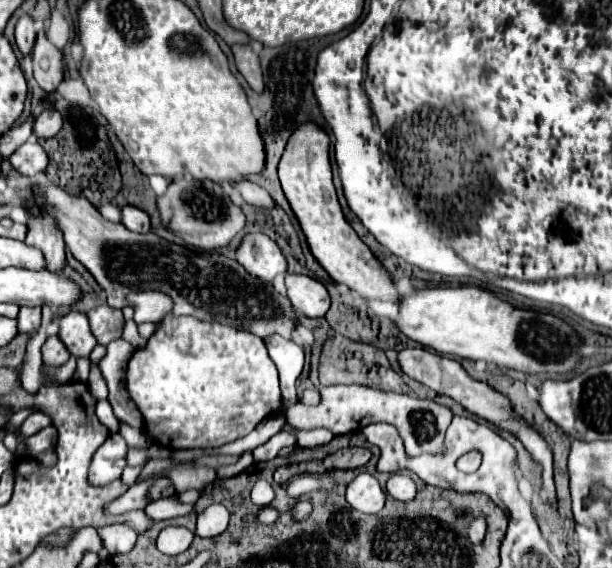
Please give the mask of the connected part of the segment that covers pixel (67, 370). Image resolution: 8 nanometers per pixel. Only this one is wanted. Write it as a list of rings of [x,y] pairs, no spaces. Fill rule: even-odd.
[[[72,357],[66,365],[62,365],[62,367],[58,367],[58,369],[54,369],[54,367],[44,367],[46,369],[46,373],[50,373],[50,377],[54,379],[54,383],[48,383],[48,385],[62,385],[62,383],[68,383],[68,381],[72,381],[72,377],[74,377],[74,371],[76,371],[76,359]]]

